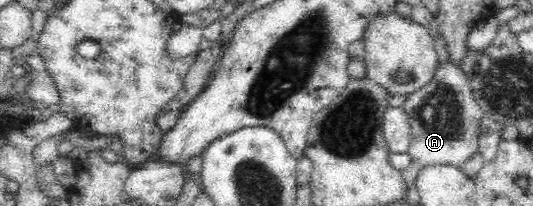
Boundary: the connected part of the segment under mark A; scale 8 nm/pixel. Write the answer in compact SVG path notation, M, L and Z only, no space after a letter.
M439 62L434 78L426 86L411 92L403 109L412 132L407 153L422 164L460 166L478 150L482 109L474 100L465 72L455 62Z

